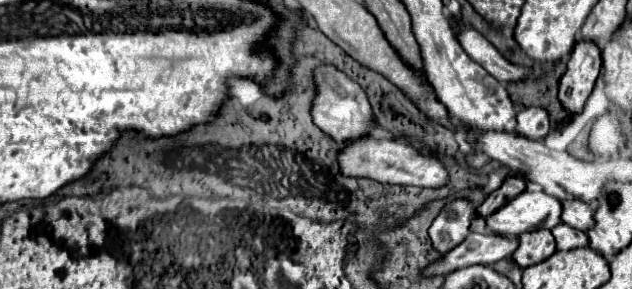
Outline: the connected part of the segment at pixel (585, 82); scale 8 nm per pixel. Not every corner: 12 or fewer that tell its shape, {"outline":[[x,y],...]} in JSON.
{"outline":[[574,45],[558,99],[568,115],[582,113],[602,65],[600,49]]}

